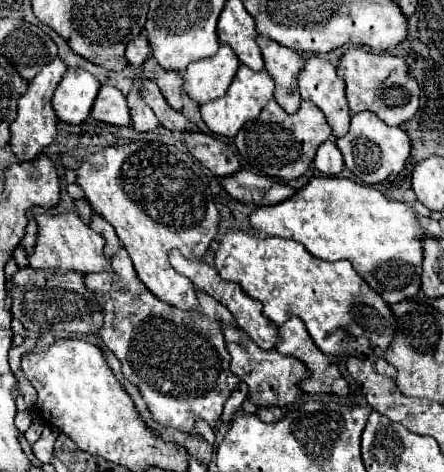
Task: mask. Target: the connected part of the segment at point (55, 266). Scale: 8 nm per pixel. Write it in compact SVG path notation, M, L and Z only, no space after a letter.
M64 213L58 217L38 215L38 239L34 253L28 257L30 267L46 273L98 273L110 269L110 257L104 255L104 237L94 233L80 217Z

